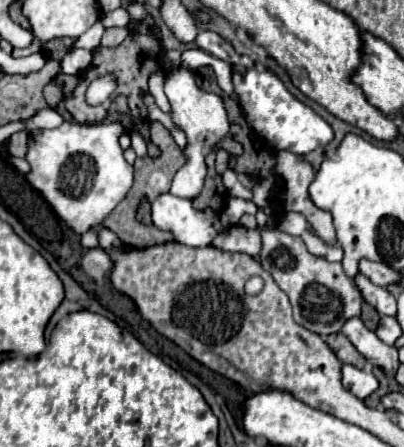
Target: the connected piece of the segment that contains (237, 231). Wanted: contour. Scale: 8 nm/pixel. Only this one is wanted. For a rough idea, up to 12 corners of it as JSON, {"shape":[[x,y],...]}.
{"shape":[[235,225],[220,233],[212,245],[224,251],[262,251],[260,232]]}

